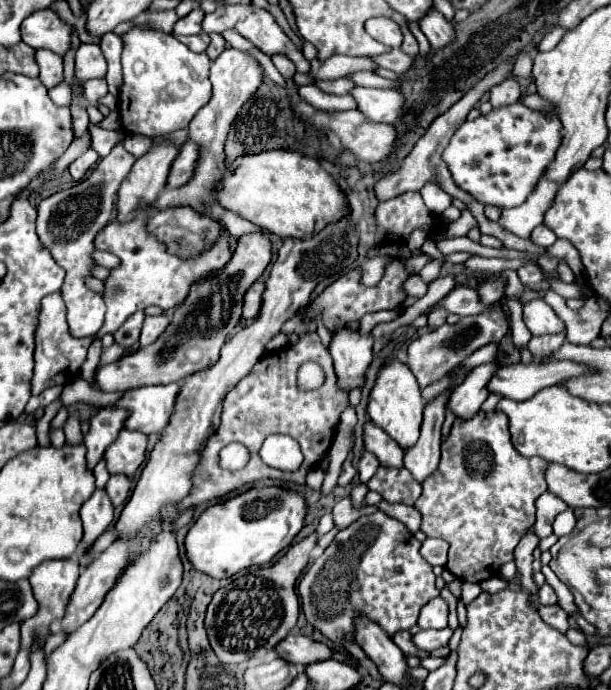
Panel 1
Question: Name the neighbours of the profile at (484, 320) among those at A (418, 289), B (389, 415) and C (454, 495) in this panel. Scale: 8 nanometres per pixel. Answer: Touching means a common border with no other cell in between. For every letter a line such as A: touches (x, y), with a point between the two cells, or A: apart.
A: apart
B: touches (413, 374)
C: apart

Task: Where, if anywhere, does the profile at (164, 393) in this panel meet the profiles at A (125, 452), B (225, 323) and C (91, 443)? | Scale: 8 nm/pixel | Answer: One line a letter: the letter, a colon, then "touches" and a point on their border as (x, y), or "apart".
A: touches (135, 430)
B: touches (152, 384)
C: touches (126, 411)

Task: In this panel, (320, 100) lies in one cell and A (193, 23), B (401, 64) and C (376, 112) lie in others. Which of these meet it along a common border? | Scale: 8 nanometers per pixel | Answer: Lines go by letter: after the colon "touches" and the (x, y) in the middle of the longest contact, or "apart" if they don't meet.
A: apart
B: apart
C: touches (354, 100)

